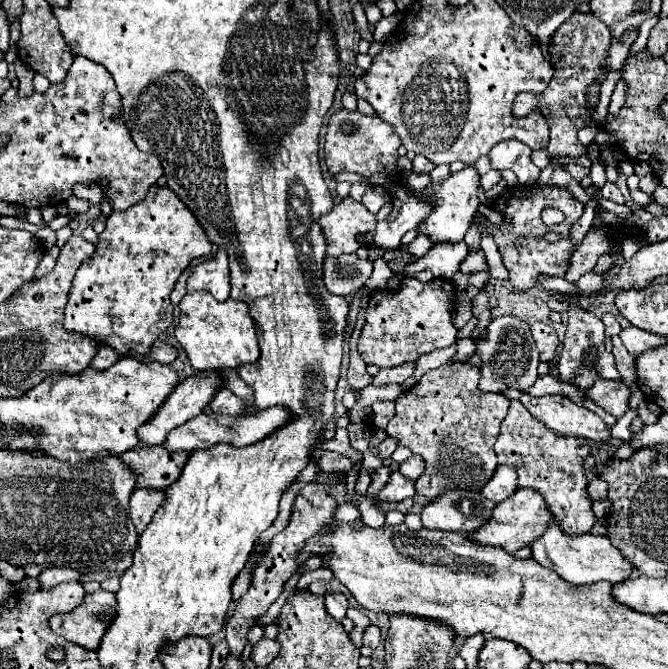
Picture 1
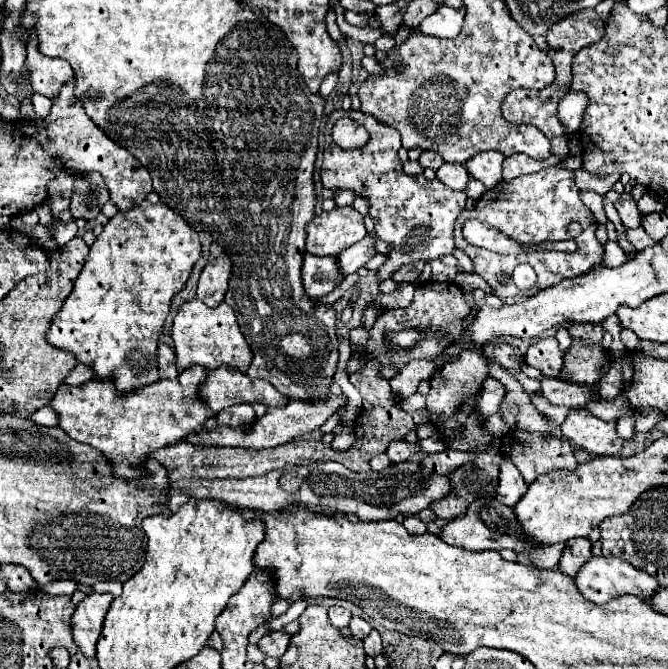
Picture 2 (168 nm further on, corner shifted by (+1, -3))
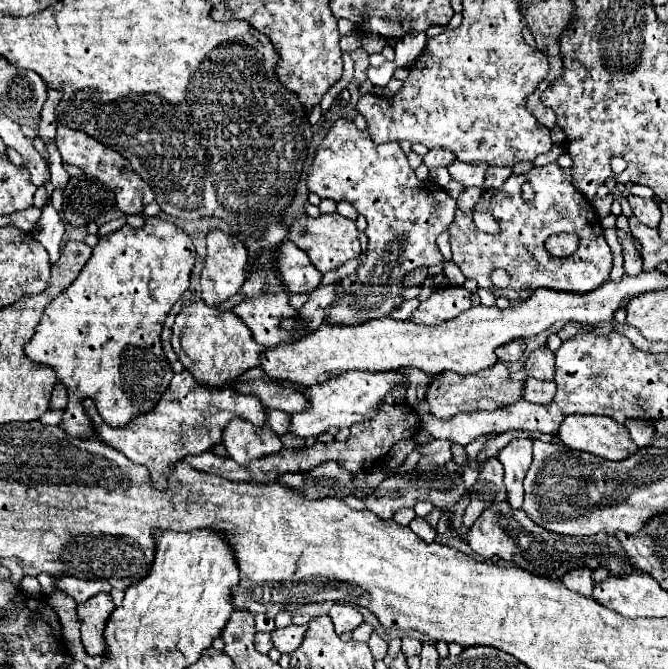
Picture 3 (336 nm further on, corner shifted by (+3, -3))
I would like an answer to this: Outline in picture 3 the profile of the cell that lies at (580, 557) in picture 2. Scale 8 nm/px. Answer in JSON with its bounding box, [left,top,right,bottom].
[562,566,594,596]

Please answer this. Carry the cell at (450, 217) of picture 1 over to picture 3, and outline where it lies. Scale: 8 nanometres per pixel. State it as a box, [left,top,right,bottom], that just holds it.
[308,116,458,326]

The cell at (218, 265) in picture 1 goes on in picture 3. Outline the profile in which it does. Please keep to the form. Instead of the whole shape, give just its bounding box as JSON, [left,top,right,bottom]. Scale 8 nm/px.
[200,230,248,308]

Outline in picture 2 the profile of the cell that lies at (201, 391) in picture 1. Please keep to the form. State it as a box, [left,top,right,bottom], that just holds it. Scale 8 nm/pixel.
[202,366,290,410]

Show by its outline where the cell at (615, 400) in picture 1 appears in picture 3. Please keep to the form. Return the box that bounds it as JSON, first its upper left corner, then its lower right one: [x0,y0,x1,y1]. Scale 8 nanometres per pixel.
[524,378,556,404]

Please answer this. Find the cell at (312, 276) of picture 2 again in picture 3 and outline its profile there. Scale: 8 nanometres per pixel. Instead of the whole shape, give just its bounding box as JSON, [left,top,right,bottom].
[278,242,322,294]

